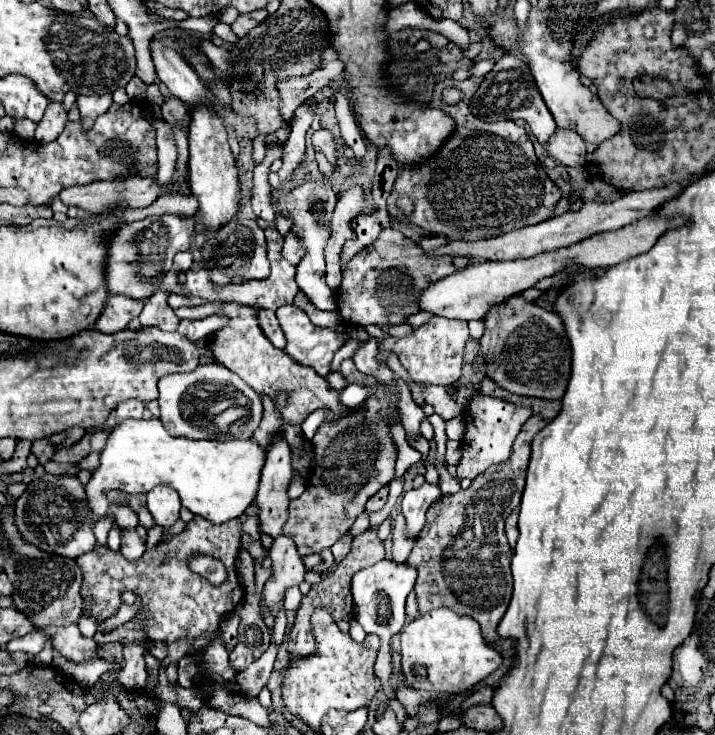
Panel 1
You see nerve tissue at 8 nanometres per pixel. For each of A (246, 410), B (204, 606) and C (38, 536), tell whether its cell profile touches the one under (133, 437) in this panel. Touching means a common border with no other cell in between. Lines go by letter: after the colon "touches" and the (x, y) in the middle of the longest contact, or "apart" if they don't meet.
A: touches (199, 439)
B: touches (217, 523)
C: touches (90, 506)

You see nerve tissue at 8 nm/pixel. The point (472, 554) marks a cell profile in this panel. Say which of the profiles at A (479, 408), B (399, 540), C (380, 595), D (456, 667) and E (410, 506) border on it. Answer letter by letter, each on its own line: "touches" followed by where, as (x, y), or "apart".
A: touches (510, 452)
B: touches (411, 551)
C: touches (416, 576)
D: touches (470, 617)
E: touches (425, 516)

